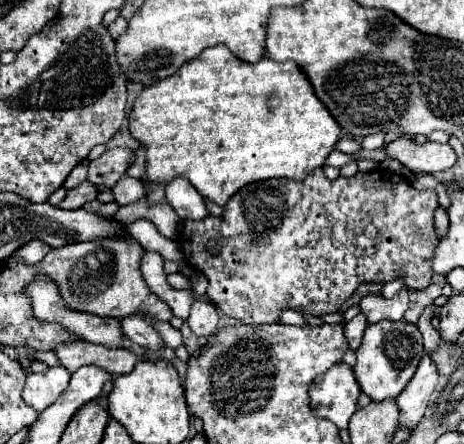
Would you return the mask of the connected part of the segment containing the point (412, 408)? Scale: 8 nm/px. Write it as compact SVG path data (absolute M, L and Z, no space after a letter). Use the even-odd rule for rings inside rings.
M424 354L414 378L408 382L406 390L402 392L402 398L396 398L402 410L400 426L416 428L436 384L438 384L438 366L430 354Z

